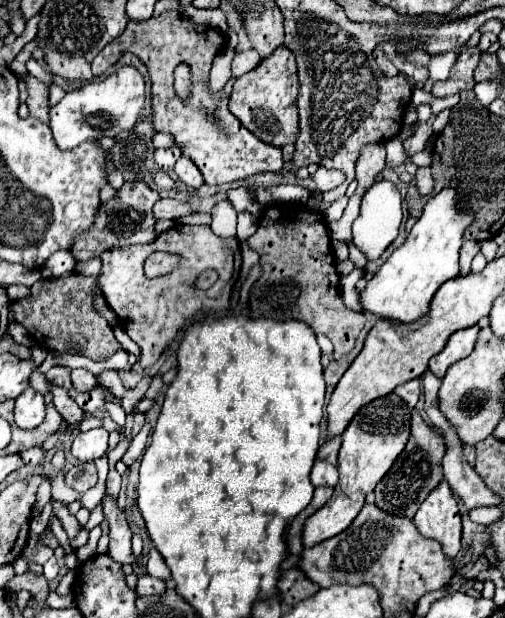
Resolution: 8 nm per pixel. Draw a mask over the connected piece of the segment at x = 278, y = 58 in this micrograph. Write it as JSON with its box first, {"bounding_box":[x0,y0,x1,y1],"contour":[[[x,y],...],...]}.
{"bounding_box":[229,46,299,148],"contour":[[[281,46],[277,52],[273,52],[273,56],[265,58],[255,70],[235,80],[229,98],[229,110],[261,142],[281,148],[285,144],[293,144],[297,138],[297,106],[295,106],[297,94],[299,94],[299,80],[297,80],[295,56],[293,52]]]}

